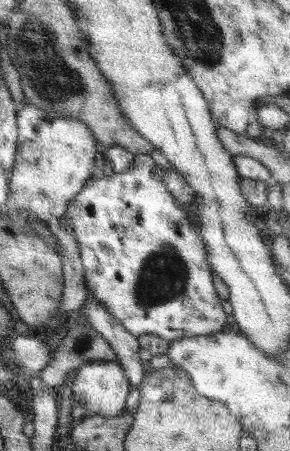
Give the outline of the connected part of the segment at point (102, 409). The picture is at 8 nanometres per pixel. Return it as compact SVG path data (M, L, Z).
M117 361L91 362L79 367L72 388L77 404L85 404L88 415L96 413L105 417L117 417L124 413L125 403L129 403L127 397L132 390L123 368Z

